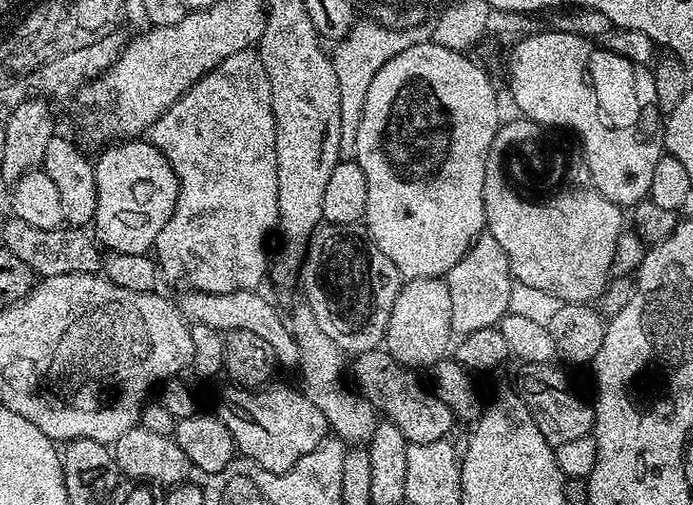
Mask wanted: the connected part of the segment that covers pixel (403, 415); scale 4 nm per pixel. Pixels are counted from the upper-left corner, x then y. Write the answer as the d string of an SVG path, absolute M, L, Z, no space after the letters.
M375 348L369 352L361 352L355 357L356 365L351 365L350 372L356 375L355 387L361 396L365 396L381 417L387 418L391 424L398 426L409 444L425 444L438 442L449 435L454 417L450 406L442 402L436 393L420 385L415 371L409 370L397 362L387 350Z

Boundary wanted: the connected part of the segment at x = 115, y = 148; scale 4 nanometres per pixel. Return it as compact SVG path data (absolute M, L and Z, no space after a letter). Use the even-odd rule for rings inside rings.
M144 138L113 143L97 156L100 157L94 160L98 190L95 239L113 252L147 253L178 202L180 187L170 162Z

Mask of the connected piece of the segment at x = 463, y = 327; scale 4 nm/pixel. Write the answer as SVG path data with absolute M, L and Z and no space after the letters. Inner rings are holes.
M481 234L468 247L468 252L455 264L446 277L450 290L450 314L452 330L467 334L483 328L495 328L503 316L509 315L512 271L506 258L506 250L490 235Z

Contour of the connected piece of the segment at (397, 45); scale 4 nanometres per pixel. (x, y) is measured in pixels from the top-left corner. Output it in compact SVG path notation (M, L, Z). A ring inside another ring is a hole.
M367 22L357 23L346 39L339 45L340 52L332 56L334 74L338 74L338 98L342 102L342 142L340 150L341 160L355 160L358 150L358 122L362 122L362 110L366 106L366 93L370 90L370 82L374 82L374 74L390 62L402 50L417 43L418 36L412 30L397 30L388 28L384 24Z

